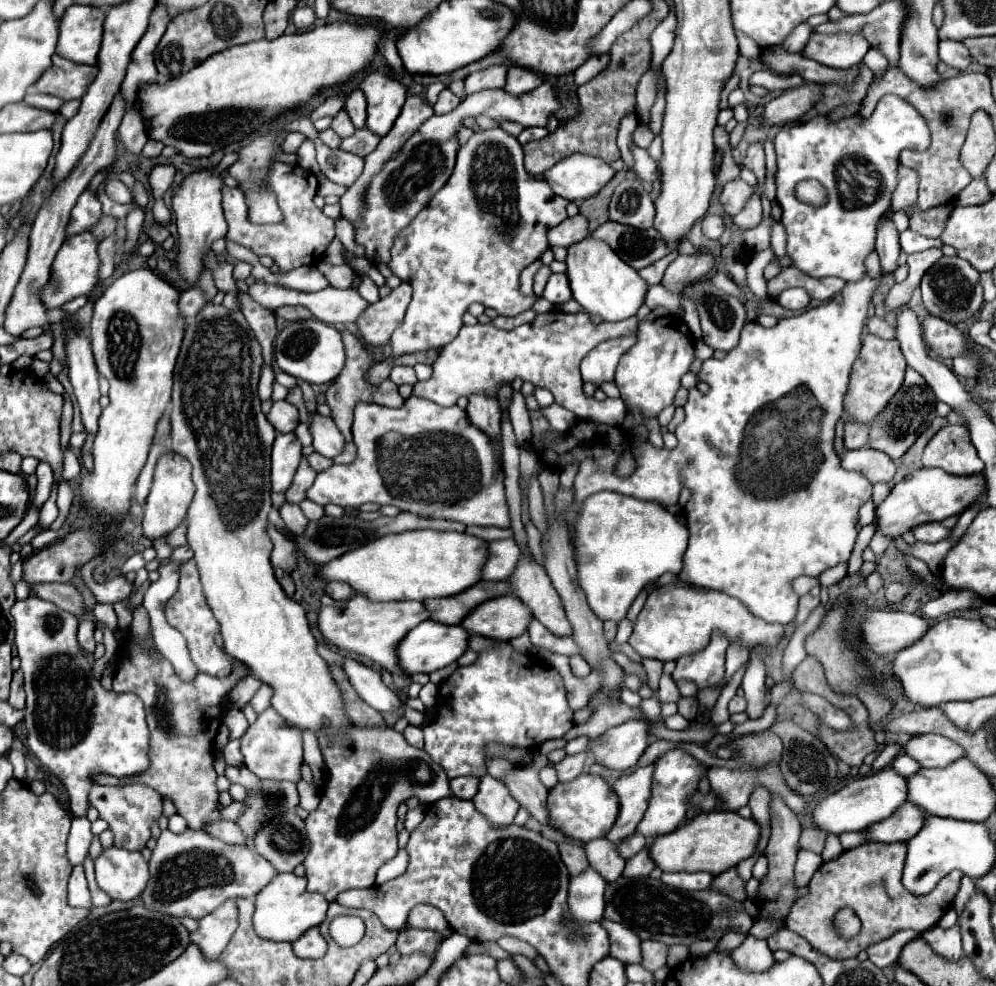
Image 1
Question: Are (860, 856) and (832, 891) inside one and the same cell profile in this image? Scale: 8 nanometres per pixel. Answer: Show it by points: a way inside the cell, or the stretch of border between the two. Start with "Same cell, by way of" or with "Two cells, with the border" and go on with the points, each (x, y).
Same cell, by way of (845, 872)

